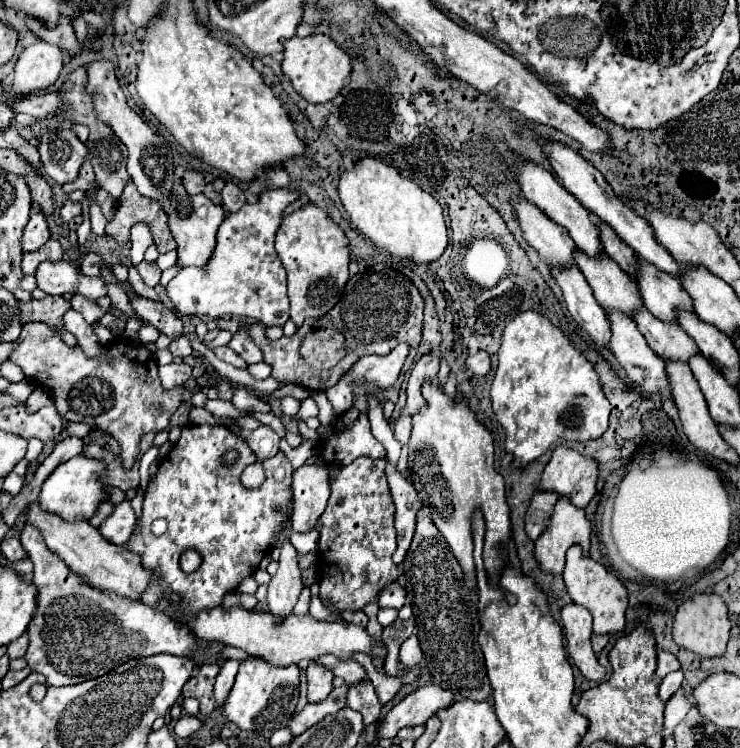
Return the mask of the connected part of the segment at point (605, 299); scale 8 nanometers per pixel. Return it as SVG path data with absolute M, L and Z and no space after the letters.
M576 250L574 262L586 276L602 308L620 308L620 312L628 312L628 316L632 316L634 308L642 306L642 298L638 296L638 288L634 288L634 280L606 254L594 258L582 250Z

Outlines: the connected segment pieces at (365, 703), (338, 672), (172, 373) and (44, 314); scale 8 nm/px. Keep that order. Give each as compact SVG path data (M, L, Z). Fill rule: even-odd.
M372 682L366 684L358 684L358 688L350 688L348 690L348 708L358 710L364 716L364 724L374 724L380 718L382 712L382 704L376 696L376 690L372 686Z
M322 656L322 660L316 660L316 662L320 662L320 664L324 664L326 668L330 668L330 670L334 672L334 676L340 676L340 678L346 682L346 686L354 686L354 684L358 684L358 682L368 680L366 670L364 670L356 660L346 660L346 662L342 662L342 660L338 660L336 656Z
M172 362L168 366L160 366L158 376L160 376L162 388L166 388L166 390L184 386L184 382L192 376L192 366L184 364L184 362Z
M44 296L40 300L32 298L28 302L18 300L18 310L20 310L20 324L44 322L54 330L64 330L62 316L64 312L70 310L70 300L62 296Z

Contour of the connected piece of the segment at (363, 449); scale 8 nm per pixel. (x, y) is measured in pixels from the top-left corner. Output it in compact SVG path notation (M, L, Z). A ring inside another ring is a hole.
M360 412L358 420L340 430L332 432L322 444L320 454L326 464L350 464L354 458L368 456L368 458L386 458L386 450L370 432L368 416Z

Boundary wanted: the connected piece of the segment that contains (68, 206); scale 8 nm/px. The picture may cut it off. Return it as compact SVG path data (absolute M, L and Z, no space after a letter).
M66 200L64 204L62 204L62 208L60 208L60 218L62 218L62 222L70 222L74 216L78 216L82 212L82 206L80 206L80 202L70 202L70 200Z

